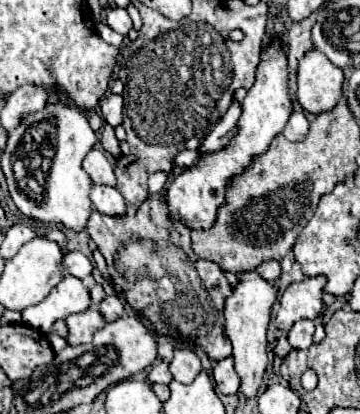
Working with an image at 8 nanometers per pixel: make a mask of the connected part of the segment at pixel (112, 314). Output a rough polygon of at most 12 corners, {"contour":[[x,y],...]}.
{"contour":[[115,295],[105,297],[99,313],[107,323],[123,317],[123,303]]}

